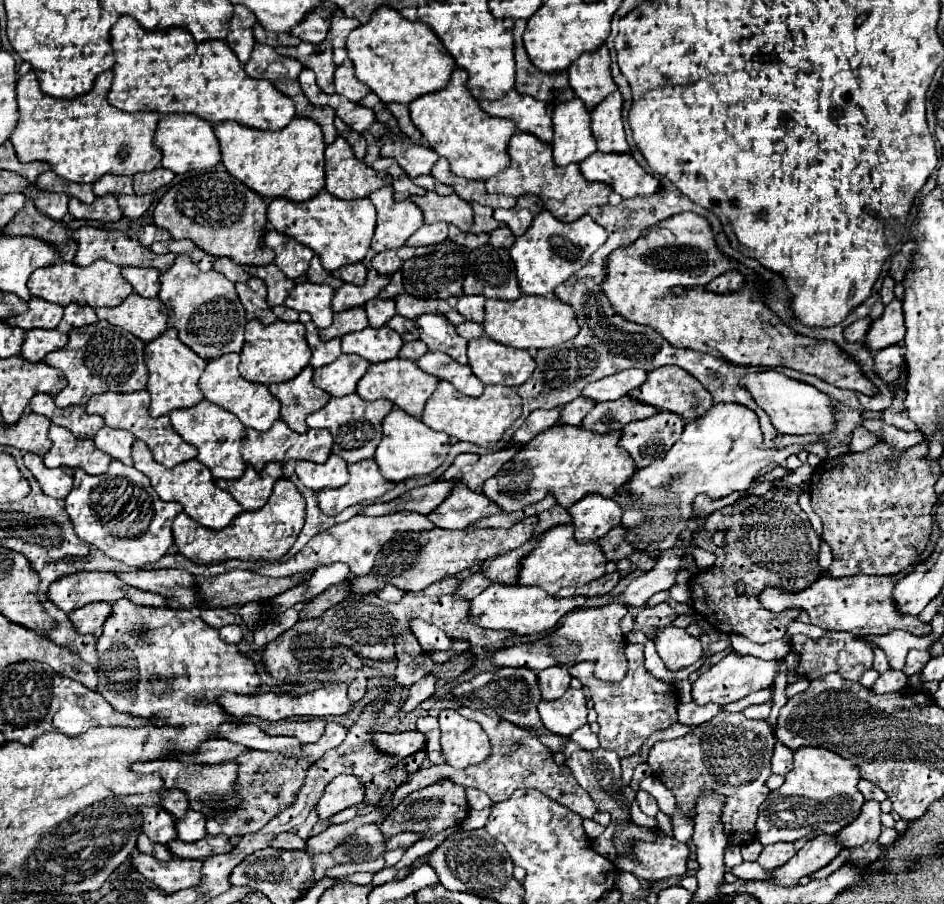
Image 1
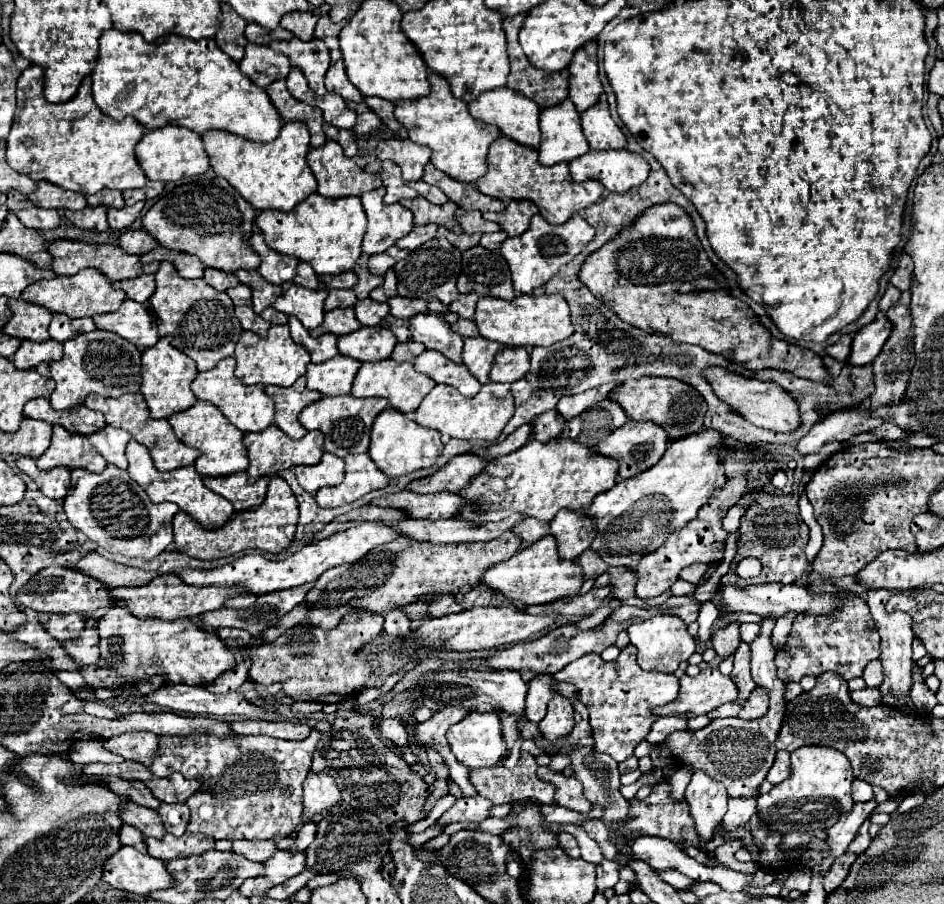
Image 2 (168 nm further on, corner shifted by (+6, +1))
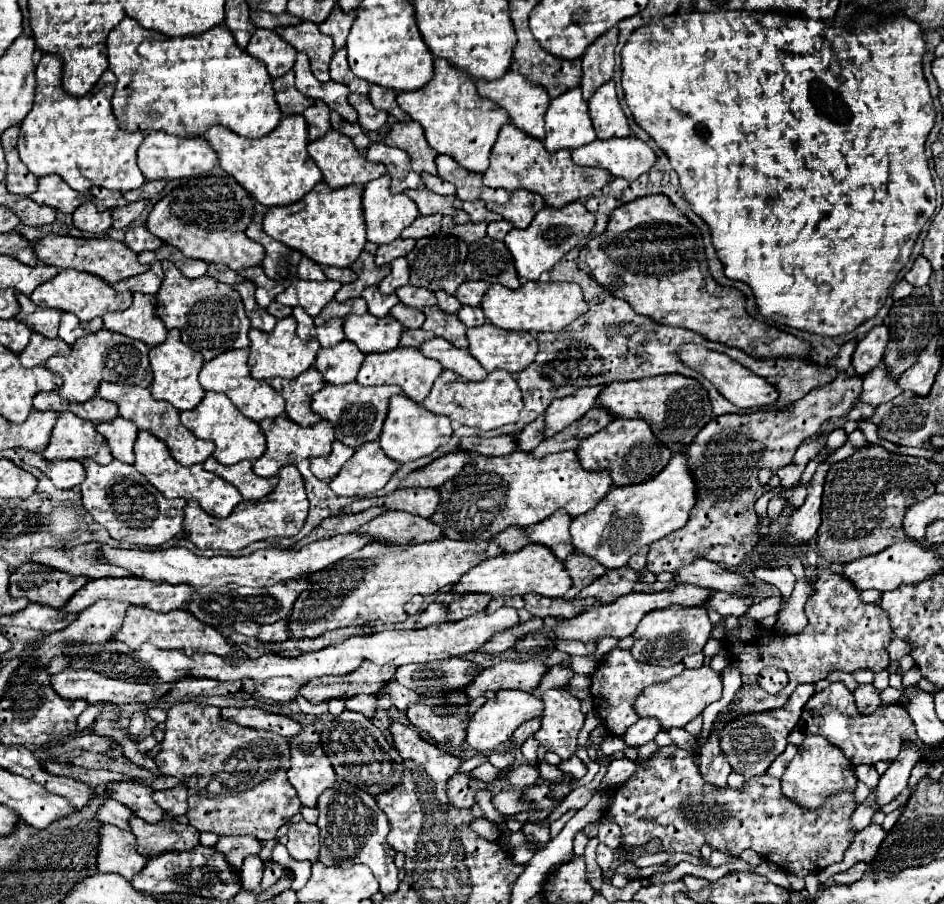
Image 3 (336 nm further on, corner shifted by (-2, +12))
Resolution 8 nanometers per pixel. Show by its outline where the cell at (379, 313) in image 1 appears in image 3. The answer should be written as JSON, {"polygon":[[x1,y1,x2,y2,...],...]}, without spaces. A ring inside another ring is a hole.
{"polygon":[[369,286,363,290,361,294,369,306,369,312,373,316,385,316,389,314,389,310,399,302,399,298,395,294,381,294,377,286]]}

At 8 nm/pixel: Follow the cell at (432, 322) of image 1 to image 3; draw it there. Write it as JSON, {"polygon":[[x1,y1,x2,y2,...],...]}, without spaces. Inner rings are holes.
{"polygon":[[439,306,425,308,423,314,425,314,423,330,435,332,435,336,449,340,457,348,463,348,463,350,469,348,469,342,467,342,467,336,465,336,465,324,455,314,443,312]]}

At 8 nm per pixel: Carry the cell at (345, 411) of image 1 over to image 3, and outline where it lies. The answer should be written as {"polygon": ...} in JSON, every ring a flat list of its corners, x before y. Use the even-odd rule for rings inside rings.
{"polygon":[[357,382,341,384,341,386,329,386,315,392,311,408,323,418,329,420,335,428,335,438,351,448,359,448,365,442,379,440,381,426,387,416,387,404,393,394,399,394,399,386,361,386]]}

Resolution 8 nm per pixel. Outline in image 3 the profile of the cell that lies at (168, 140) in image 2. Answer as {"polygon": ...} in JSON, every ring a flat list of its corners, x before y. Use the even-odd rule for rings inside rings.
{"polygon":[[151,130,137,150,137,162,149,180,189,178,207,174,217,164,217,152,207,140,203,140,203,136,175,136,161,130]]}

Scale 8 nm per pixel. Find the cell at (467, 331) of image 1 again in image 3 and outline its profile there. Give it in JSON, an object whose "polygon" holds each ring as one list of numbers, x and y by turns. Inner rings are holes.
{"polygon":[[461,306,461,310,457,312,457,318,465,324,465,326,481,326,485,324,485,316,483,316,483,310,477,306,477,308,471,308,471,306]]}

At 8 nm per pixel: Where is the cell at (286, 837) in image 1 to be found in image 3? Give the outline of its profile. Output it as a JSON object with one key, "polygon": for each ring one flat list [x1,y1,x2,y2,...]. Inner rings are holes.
{"polygon":[[221,836,215,848,219,848,219,852,223,852,227,860,231,860,231,864,237,866,237,870,241,868,247,856,261,854,261,842,253,836]]}

